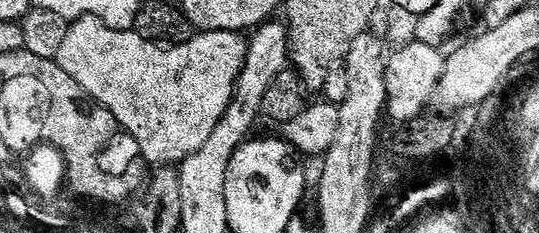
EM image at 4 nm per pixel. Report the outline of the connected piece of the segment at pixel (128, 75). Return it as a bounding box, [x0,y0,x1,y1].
[60,16,248,167]

